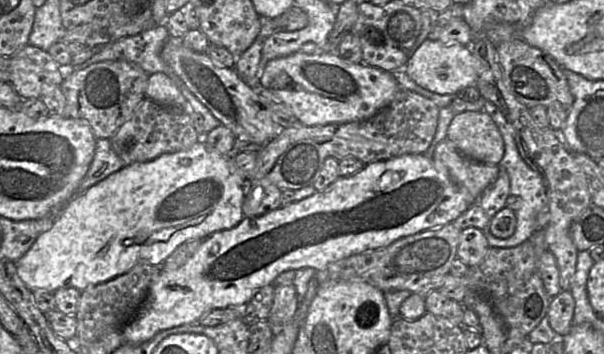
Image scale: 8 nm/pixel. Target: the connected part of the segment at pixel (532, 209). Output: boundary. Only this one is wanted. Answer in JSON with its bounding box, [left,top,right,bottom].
[482,102,548,248]

